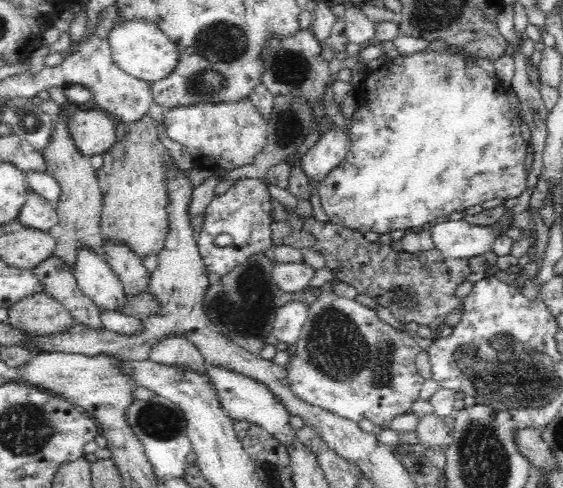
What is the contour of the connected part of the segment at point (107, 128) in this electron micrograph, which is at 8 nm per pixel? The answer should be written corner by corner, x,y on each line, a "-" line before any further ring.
100,108
80,109
80,112
67,118
67,129
76,148
87,157
103,155
117,143
116,126
115,120

